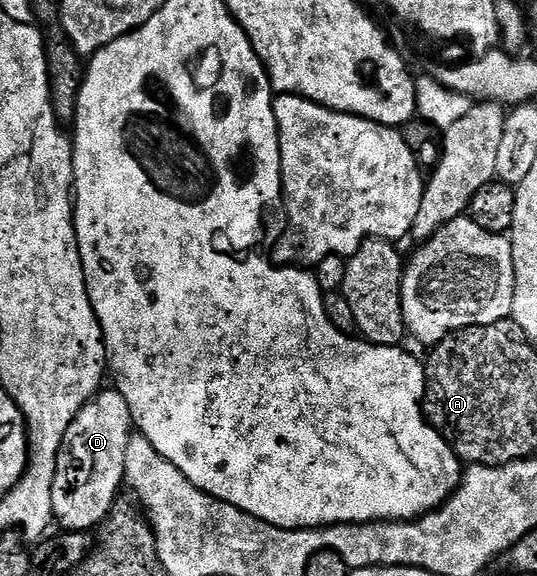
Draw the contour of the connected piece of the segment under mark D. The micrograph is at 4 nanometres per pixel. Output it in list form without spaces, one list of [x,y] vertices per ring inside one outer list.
[[[114,388],[96,392],[94,398],[80,410],[57,454],[53,514],[60,529],[87,534],[102,524],[116,500],[120,499],[124,487],[125,450],[132,435],[129,406]]]

